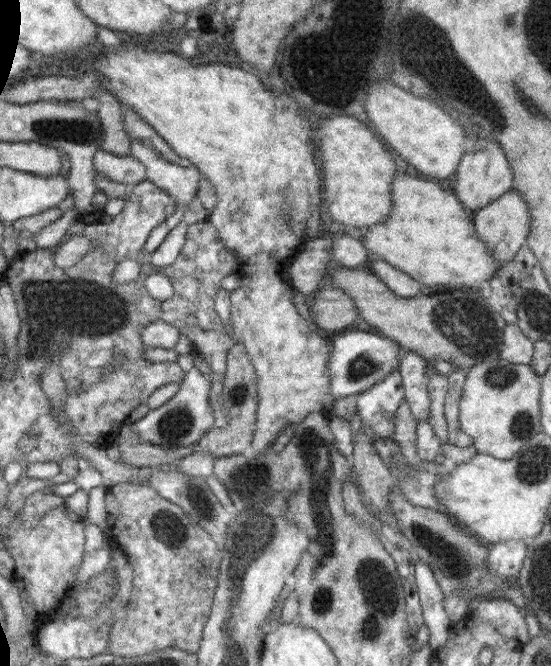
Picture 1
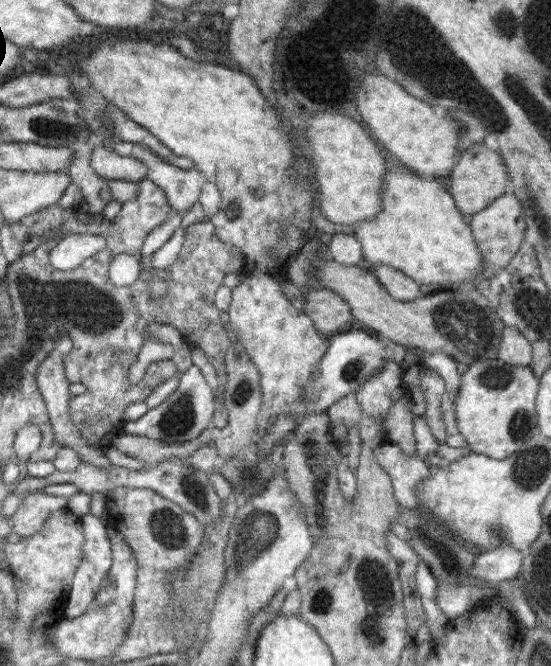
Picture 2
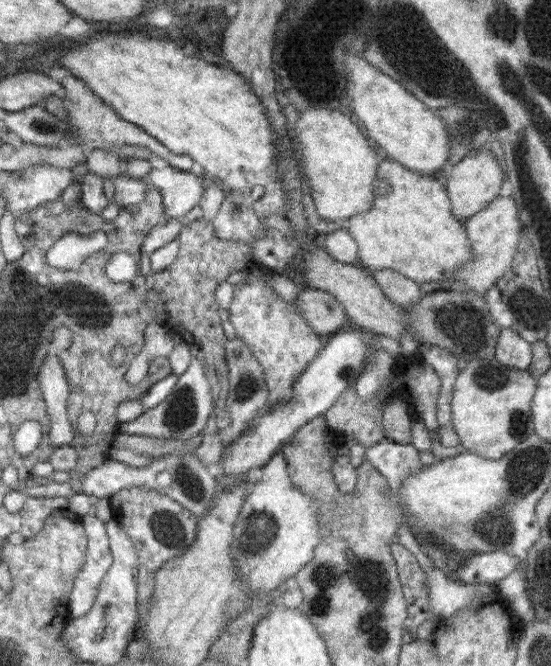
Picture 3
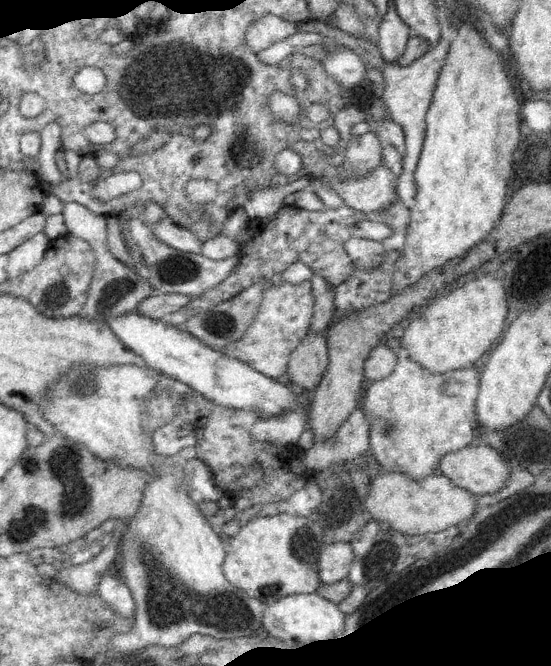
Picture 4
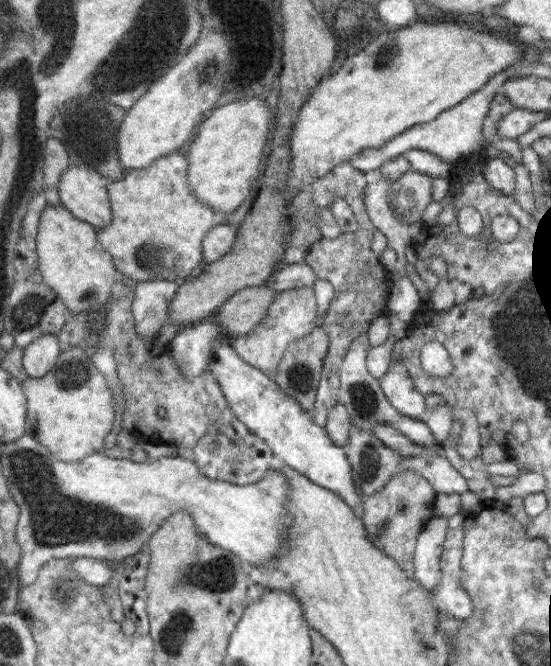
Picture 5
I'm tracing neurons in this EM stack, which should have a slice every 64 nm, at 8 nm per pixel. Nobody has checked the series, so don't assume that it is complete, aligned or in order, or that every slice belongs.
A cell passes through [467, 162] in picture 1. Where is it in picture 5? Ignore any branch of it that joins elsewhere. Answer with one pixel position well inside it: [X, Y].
[82, 192]

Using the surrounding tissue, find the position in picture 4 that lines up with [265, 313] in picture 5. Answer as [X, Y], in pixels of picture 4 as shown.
[298, 335]

